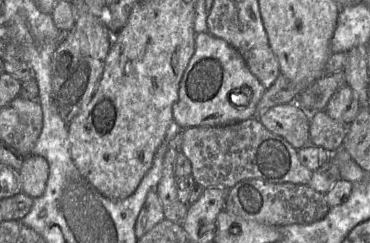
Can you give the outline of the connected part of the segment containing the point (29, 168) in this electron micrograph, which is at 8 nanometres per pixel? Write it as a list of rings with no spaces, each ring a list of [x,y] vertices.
[[[30,155],[24,158],[19,169],[22,192],[32,199],[42,196],[49,174],[48,162],[39,155]]]

